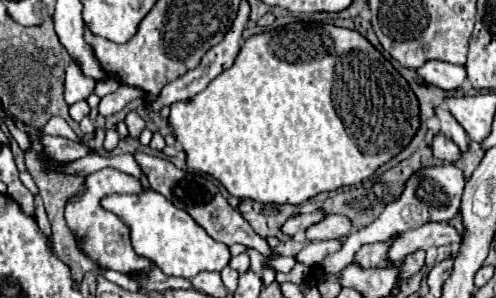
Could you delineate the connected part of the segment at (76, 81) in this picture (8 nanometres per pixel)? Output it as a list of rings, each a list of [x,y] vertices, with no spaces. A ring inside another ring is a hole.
[[[71,62],[67,66],[67,74],[65,74],[65,102],[67,104],[75,104],[79,100],[87,100],[87,96],[93,92],[95,88],[95,80],[85,78],[79,70],[79,66],[75,62]]]

